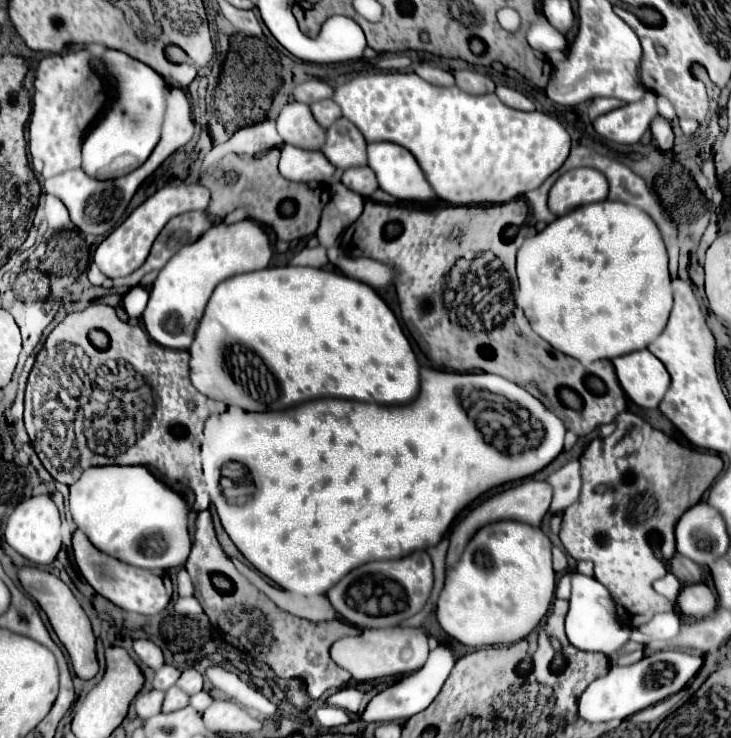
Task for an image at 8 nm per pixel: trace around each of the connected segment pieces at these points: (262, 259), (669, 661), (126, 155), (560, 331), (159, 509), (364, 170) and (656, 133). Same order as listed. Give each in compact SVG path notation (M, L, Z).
M244 219L232 225L220 223L210 227L196 243L182 247L154 281L148 307L142 313L148 335L162 347L188 349L214 287L232 275L266 269L270 259L270 239L256 221Z
M664 649L628 667L612 667L608 675L592 681L582 693L578 707L584 721L610 721L626 719L686 687L686 683L698 673L700 657L680 649Z
M108 49L100 61L116 83L116 99L96 127L88 131L82 143L82 169L96 179L114 179L138 169L160 141L166 107L166 81L148 65L122 51Z
M600 201L582 205L544 231L524 241L518 251L518 301L530 327L554 349L592 363L596 359L614 359L638 349L646 349L660 331L664 331L672 309L672 285L668 273L668 255L662 235L648 213L620 201Z
M92 467L82 473L82 477L70 485L70 513L74 523L80 531L90 539L90 543L106 551L106 555L112 555L114 559L120 559L128 565L136 565L142 569L170 569L180 567L186 563L190 555L190 535L188 535L188 505L186 501L160 483L146 467Z
M352 167L352 169L346 169L344 175L342 175L342 183L348 189L360 193L362 197L370 197L378 189L376 175L370 171L370 167Z
M656 113L652 123L650 123L650 131L652 131L652 137L658 141L660 151L670 151L672 149L674 133L672 133L672 125L670 125L668 119L664 119L660 113Z

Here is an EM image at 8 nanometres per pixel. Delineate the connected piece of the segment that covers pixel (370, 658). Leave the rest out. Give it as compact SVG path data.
M392 627L392 629L366 629L356 637L344 637L330 649L332 659L350 671L356 681L370 681L388 675L408 675L424 667L430 652L428 637L422 629Z

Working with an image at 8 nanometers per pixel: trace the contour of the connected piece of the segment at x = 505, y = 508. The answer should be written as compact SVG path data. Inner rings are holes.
M526 479L522 485L510 487L502 493L496 493L492 497L488 497L484 503L476 505L462 521L458 521L454 525L454 529L450 531L450 549L448 549L448 559L446 559L446 567L456 563L456 559L460 557L460 553L464 551L468 539L484 525L492 523L492 521L500 521L500 519L514 519L514 521L522 521L528 523L532 527L540 527L544 515L548 513L550 507L550 499L552 499L552 487L546 481L536 481L536 479Z

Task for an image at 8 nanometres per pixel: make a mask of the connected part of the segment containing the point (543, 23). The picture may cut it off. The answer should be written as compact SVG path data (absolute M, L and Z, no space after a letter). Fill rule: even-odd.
M536 13L536 19L530 23L528 31L526 31L526 41L530 43L532 49L542 51L542 53L550 53L550 51L566 51L568 43L566 37L556 31L548 19L544 19L542 13Z

